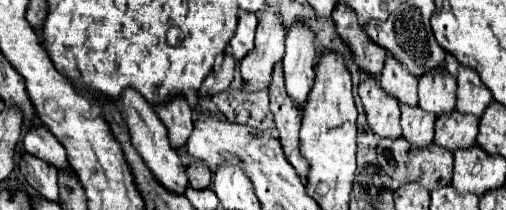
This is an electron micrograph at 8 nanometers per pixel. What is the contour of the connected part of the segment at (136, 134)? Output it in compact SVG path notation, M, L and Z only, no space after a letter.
M124 90L124 96L122 96L120 102L122 102L122 110L124 110L124 120L126 120L130 136L132 136L132 144L134 144L136 152L142 156L146 168L152 172L152 176L156 178L156 182L160 186L168 188L170 192L184 194L186 188L188 188L188 178L186 178L186 172L184 172L184 164L178 156L178 152L170 146L168 132L166 132L166 126L162 124L162 120L156 116L152 106L136 90Z

